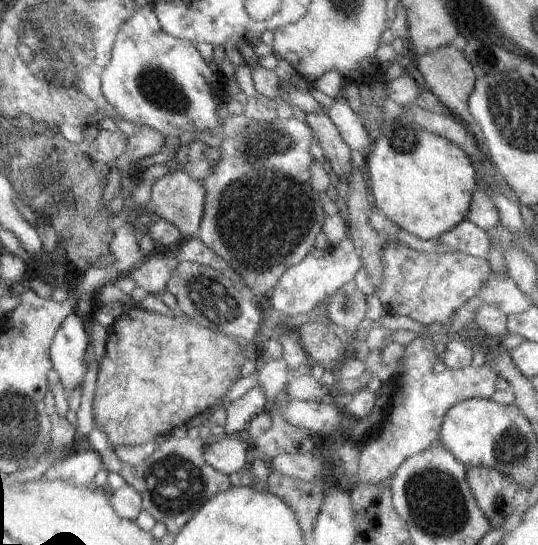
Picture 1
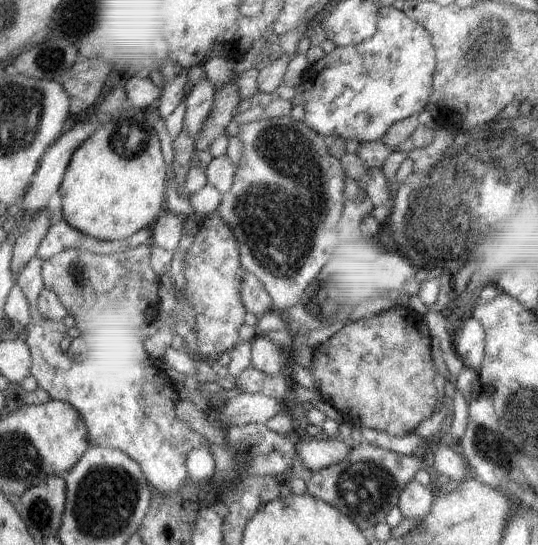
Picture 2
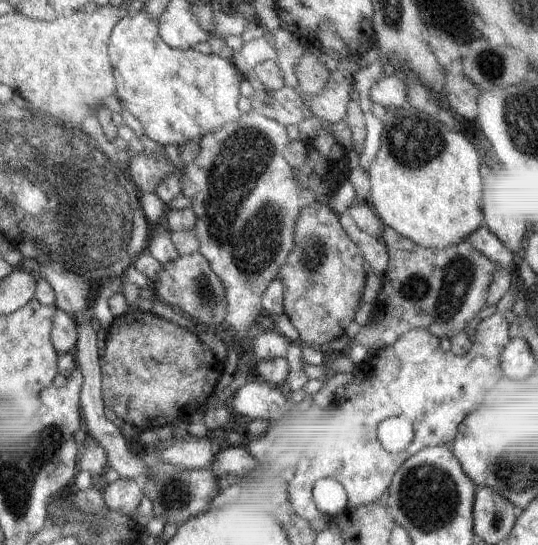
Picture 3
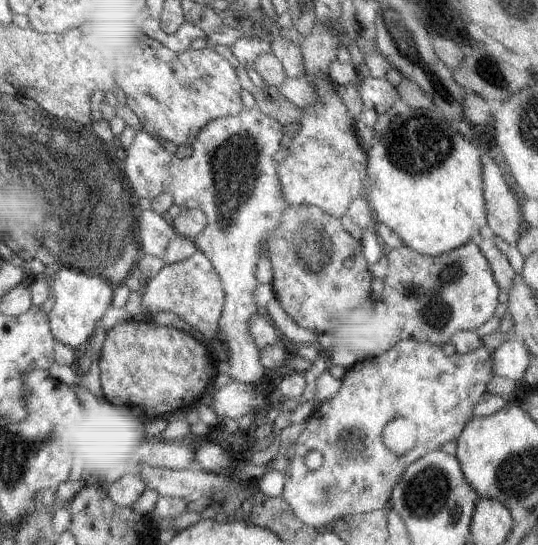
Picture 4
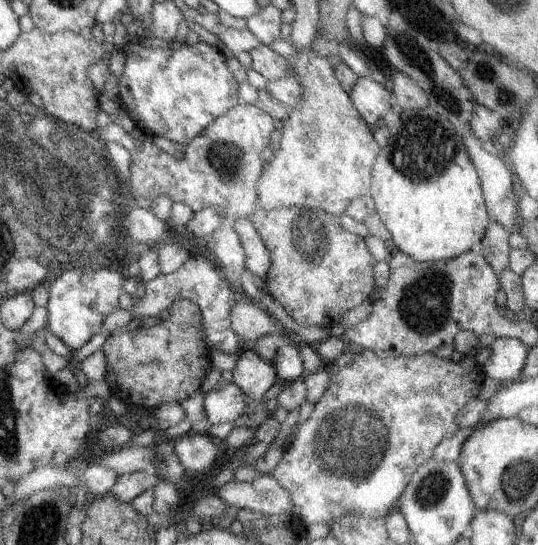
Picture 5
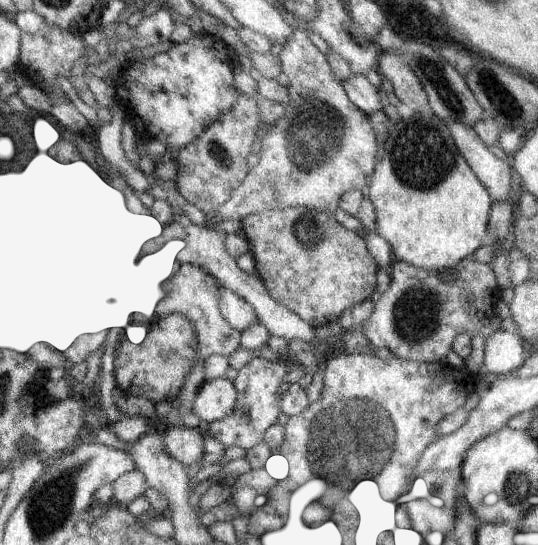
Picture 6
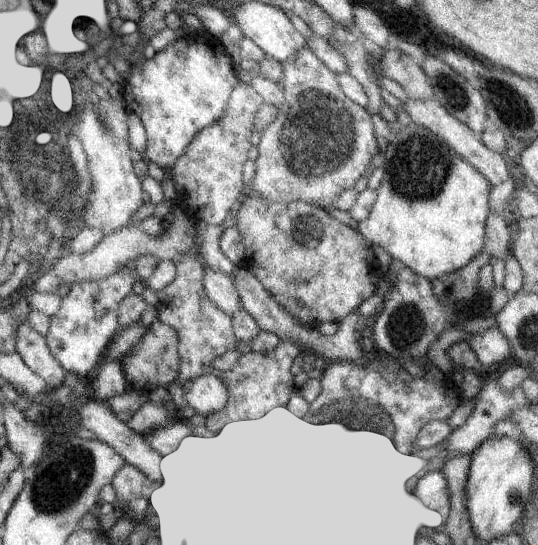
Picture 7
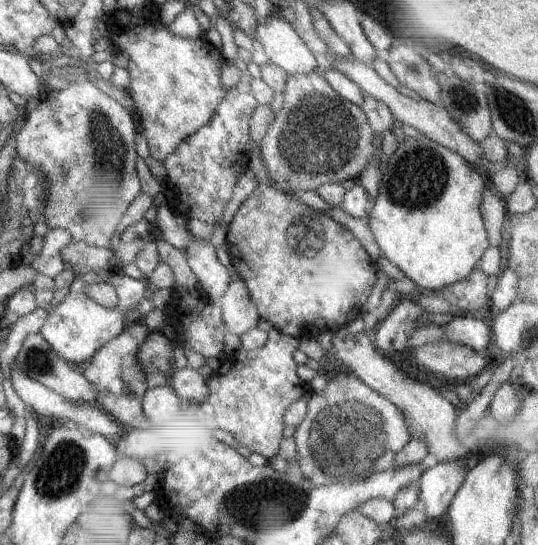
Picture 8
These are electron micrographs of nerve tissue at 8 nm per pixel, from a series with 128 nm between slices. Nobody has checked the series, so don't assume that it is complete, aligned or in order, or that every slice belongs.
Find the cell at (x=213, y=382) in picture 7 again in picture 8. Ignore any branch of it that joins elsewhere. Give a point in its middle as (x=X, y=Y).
(x=188, y=384)

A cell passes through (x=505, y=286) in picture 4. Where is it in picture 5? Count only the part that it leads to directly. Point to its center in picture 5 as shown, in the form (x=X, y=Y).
(x=493, y=245)

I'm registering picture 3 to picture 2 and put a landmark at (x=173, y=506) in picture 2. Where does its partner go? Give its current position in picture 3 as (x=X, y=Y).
(x=364, y=506)

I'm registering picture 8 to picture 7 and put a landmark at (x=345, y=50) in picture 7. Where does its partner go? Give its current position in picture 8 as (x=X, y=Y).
(x=345, y=50)

